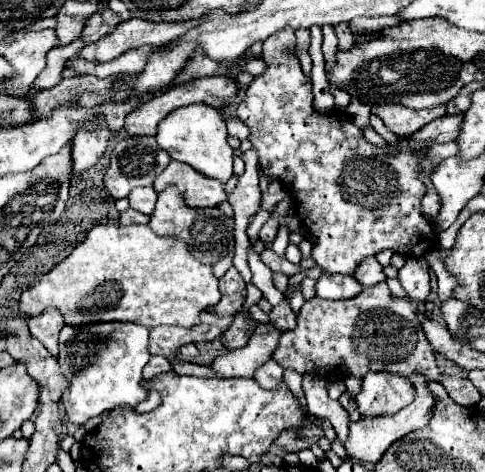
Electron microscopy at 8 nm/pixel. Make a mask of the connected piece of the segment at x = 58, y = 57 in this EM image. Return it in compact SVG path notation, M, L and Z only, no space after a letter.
M72 41L70 45L66 47L60 47L60 49L52 49L52 53L48 53L48 61L46 61L46 67L44 67L44 73L40 73L40 77L36 77L36 81L30 85L32 91L42 91L42 89L48 89L52 85L56 85L58 81L62 81L62 69L64 69L64 63L68 59L74 57L74 53L78 53L84 45L80 41Z

